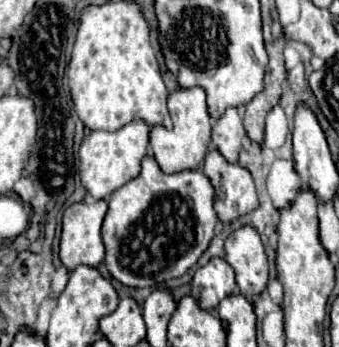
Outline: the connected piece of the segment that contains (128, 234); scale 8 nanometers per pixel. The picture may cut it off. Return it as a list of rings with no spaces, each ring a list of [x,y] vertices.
[[[153,157],[141,161],[139,177],[131,179],[119,187],[109,199],[109,211],[105,215],[101,237],[105,243],[105,267],[113,279],[127,287],[153,287],[163,285],[173,277],[187,273],[209,247],[209,241],[215,235],[217,215],[215,215],[215,187],[201,169],[185,169],[177,173],[163,173],[159,163]]]

